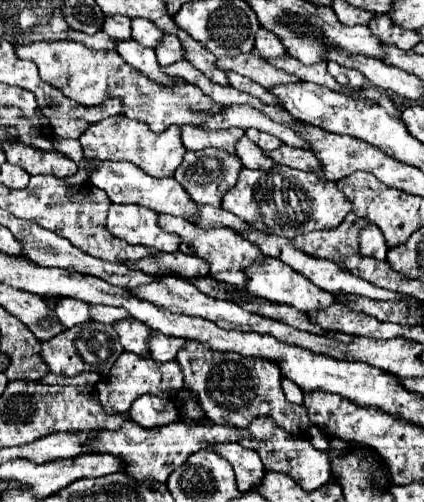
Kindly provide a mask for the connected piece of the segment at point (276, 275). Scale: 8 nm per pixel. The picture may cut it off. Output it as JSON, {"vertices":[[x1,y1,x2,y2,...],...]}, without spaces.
{"vertices":[[264,256,264,260,256,260,254,264,250,264,244,274,246,274,246,290,252,296,260,296,270,302,288,304,288,306,294,306,302,312,328,308,336,300,330,292,322,292,318,286,310,284,310,280,306,280,302,274,298,274,290,266,282,264,282,260,274,260,270,256]]}

